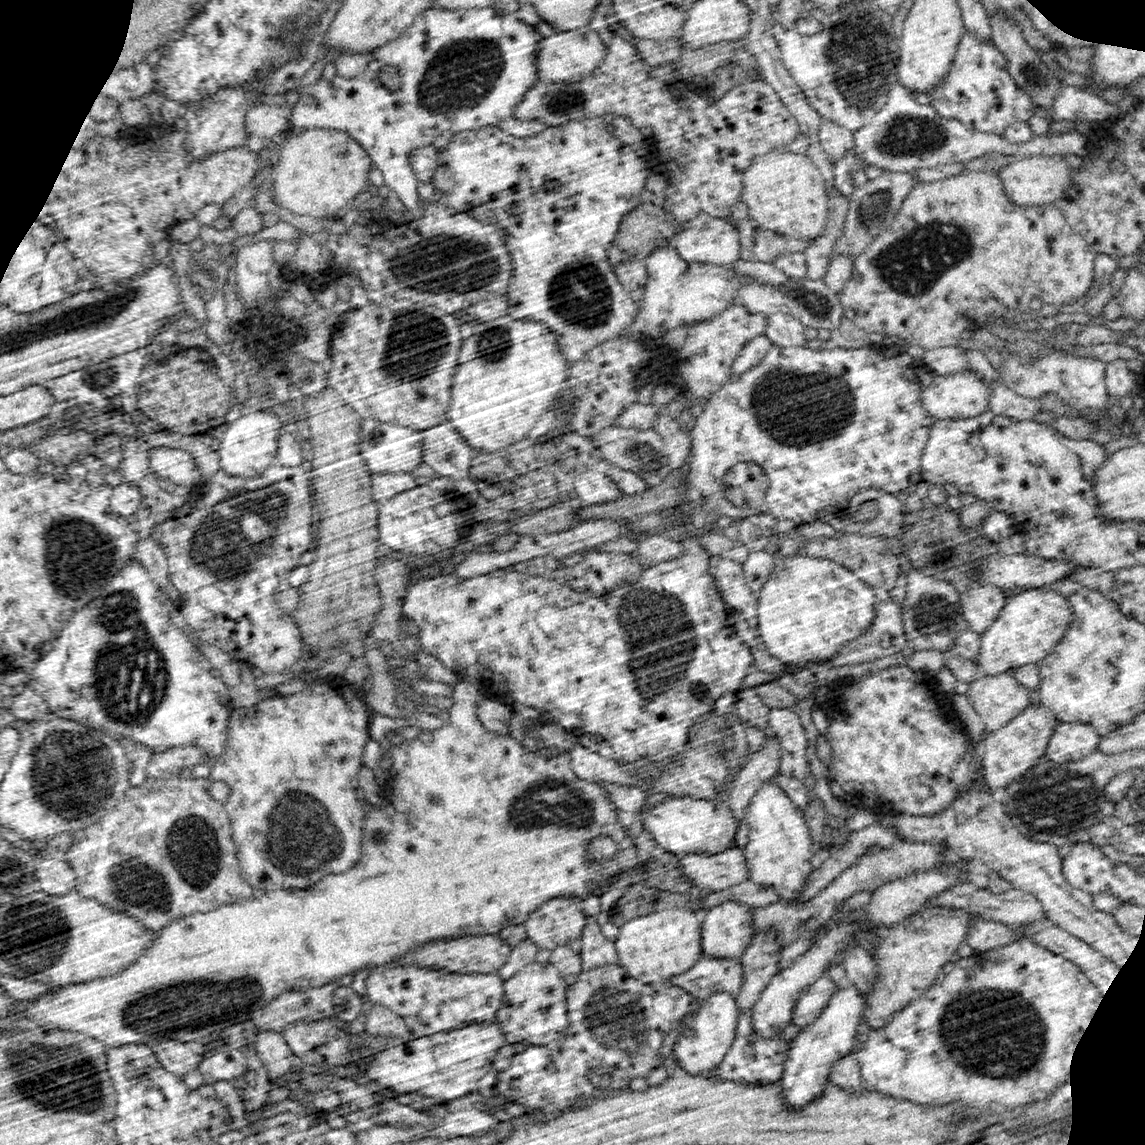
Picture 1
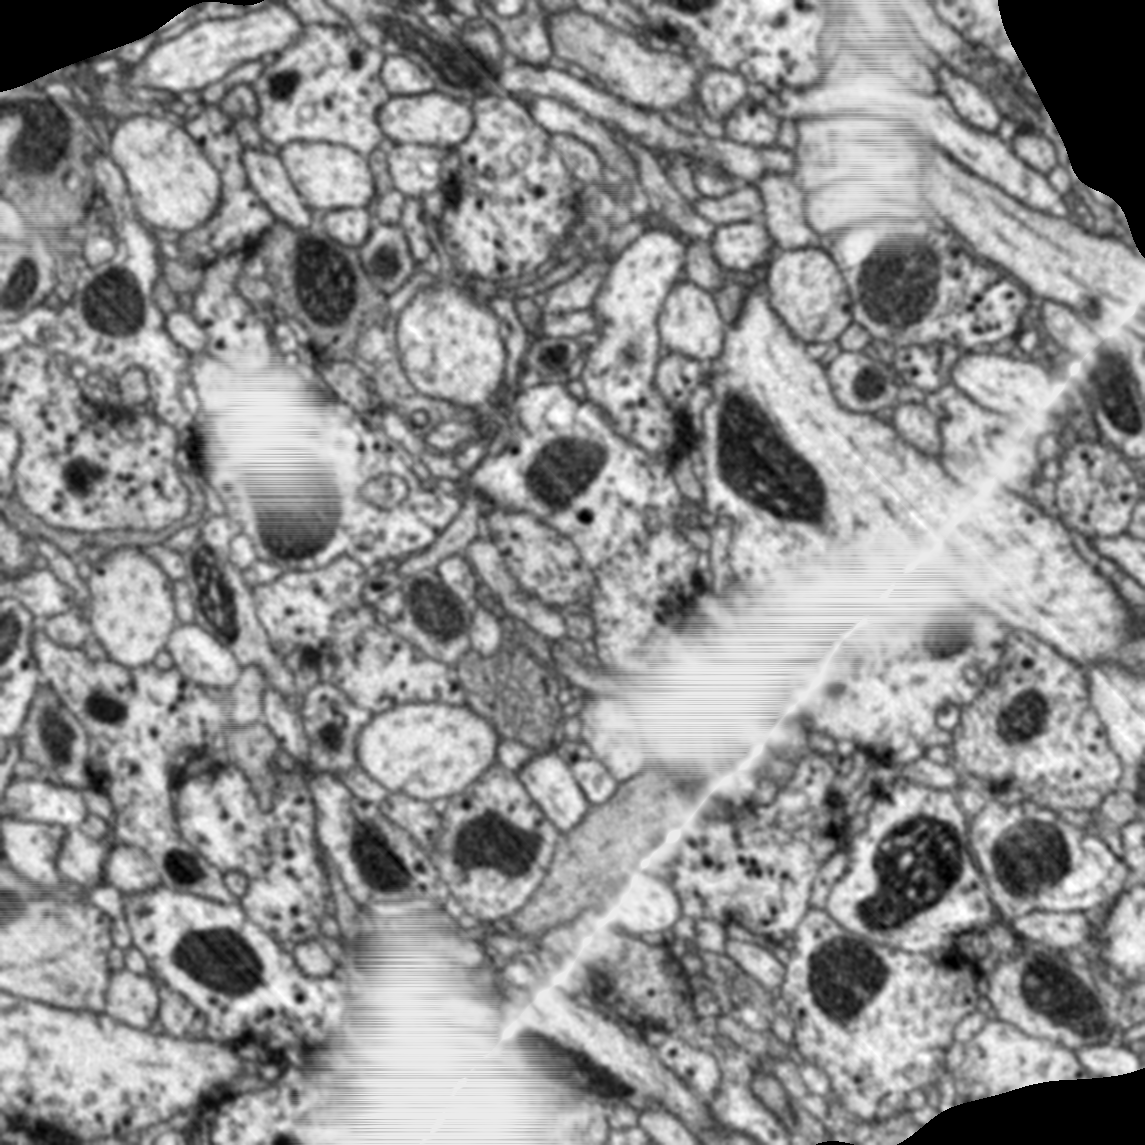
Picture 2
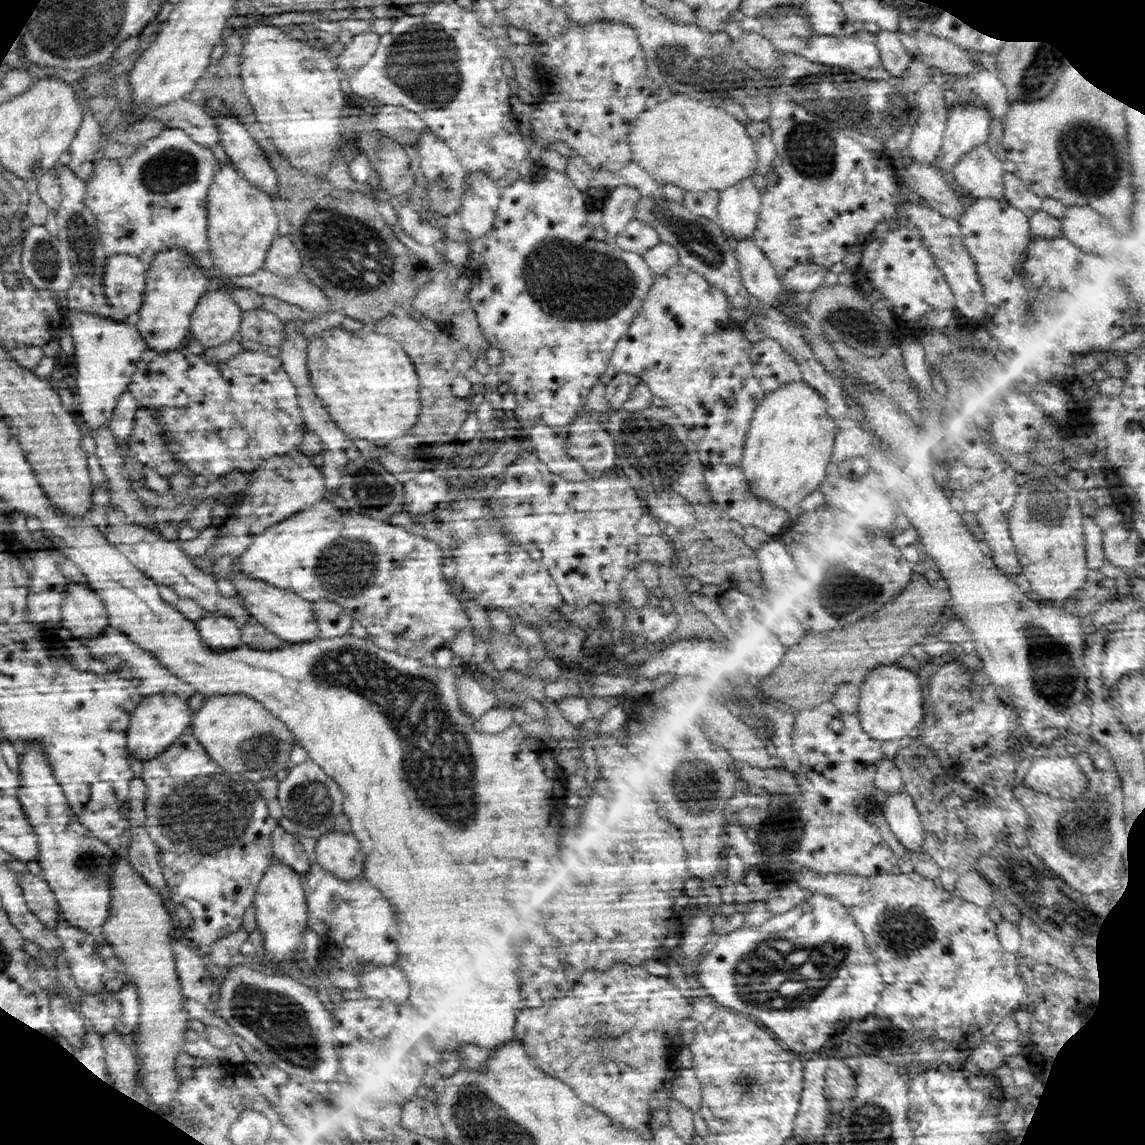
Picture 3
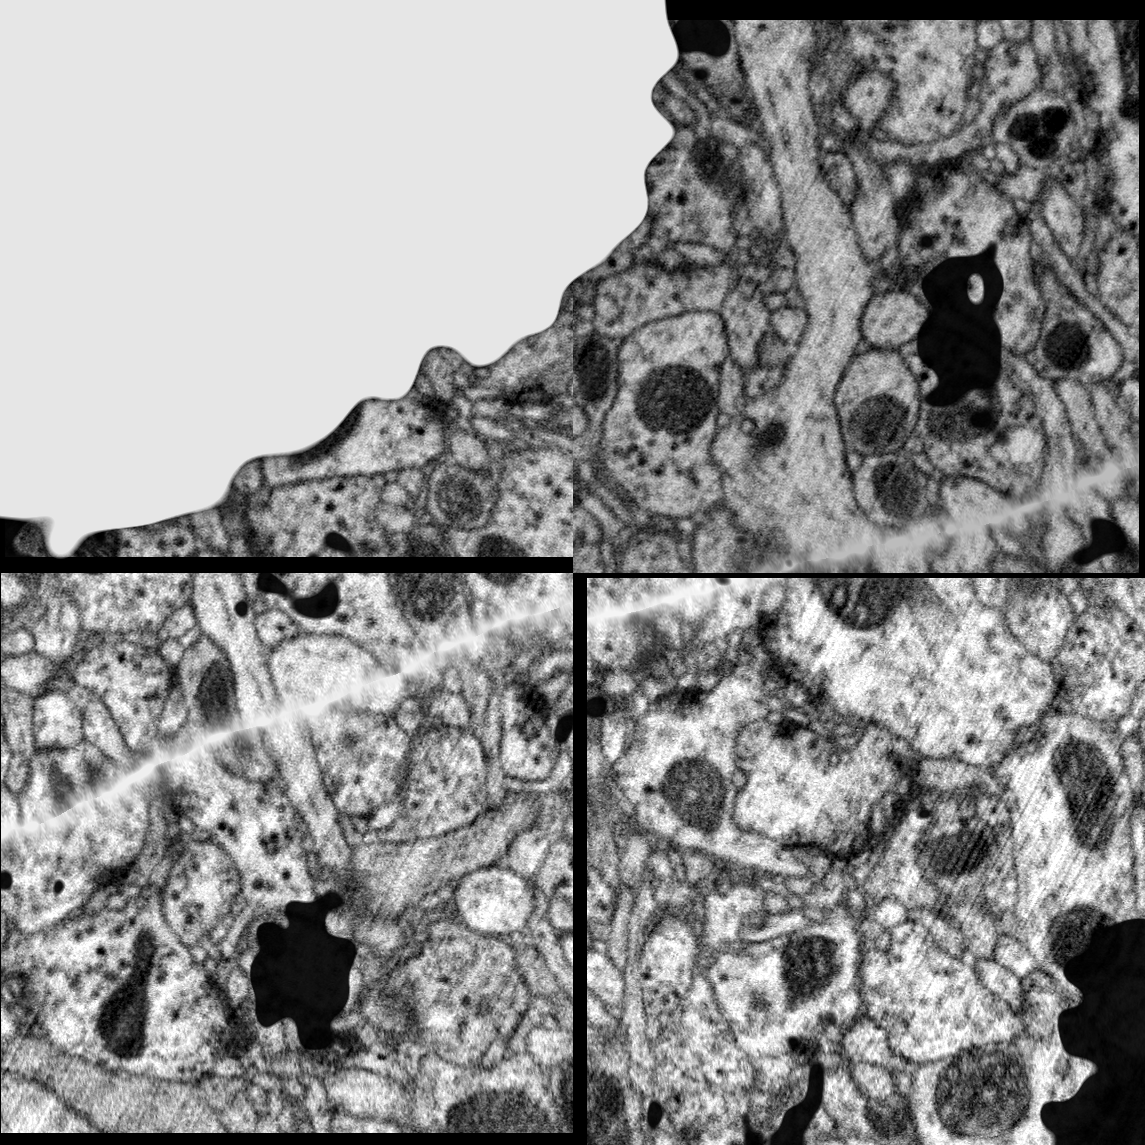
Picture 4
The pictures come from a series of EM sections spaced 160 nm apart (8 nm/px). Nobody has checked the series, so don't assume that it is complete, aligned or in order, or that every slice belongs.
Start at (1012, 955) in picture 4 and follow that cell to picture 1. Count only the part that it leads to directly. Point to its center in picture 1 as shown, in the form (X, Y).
(55, 878)

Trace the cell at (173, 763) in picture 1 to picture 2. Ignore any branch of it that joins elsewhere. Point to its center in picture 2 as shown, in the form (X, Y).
(923, 771)

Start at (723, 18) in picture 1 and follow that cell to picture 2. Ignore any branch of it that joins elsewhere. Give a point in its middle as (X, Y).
(32, 800)

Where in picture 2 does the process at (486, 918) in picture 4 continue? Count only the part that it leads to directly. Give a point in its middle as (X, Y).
(646, 903)

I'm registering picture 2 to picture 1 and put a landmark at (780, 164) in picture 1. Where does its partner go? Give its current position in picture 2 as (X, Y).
(113, 651)

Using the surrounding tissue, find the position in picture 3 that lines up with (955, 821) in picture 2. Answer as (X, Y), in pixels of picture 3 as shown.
(724, 1006)

